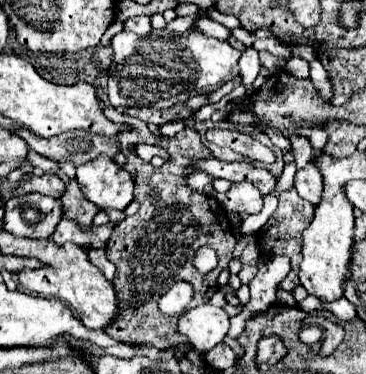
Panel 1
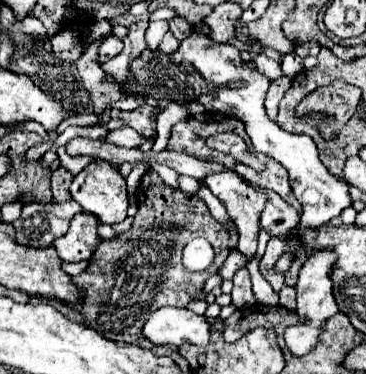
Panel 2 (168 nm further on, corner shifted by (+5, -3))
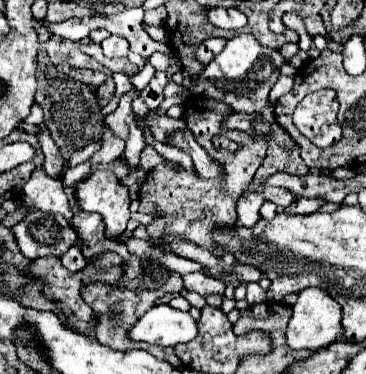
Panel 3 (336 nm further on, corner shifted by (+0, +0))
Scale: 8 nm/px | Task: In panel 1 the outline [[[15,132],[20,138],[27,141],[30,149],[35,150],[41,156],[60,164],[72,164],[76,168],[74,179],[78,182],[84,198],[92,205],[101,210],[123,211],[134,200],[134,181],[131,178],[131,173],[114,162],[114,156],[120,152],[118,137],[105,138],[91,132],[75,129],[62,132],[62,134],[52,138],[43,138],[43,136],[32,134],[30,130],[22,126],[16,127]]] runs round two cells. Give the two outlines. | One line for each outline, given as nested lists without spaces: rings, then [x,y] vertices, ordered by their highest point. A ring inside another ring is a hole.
[[[22,126],[16,127],[15,132],[41,156],[60,164],[72,164],[76,169],[101,155],[114,159],[120,152],[118,137],[105,138],[84,130],[69,130],[52,138],[32,134]]]
[[[97,157],[76,169],[74,179],[84,198],[101,210],[125,210],[134,200],[134,181],[131,173],[121,168],[114,159]]]

